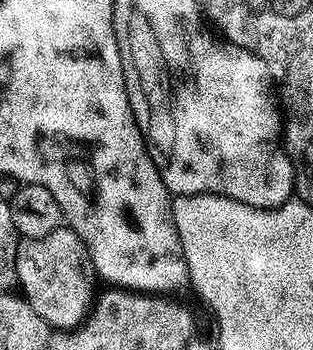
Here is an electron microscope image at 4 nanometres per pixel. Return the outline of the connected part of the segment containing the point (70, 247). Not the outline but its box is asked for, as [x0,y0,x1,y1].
[16,227,98,331]

